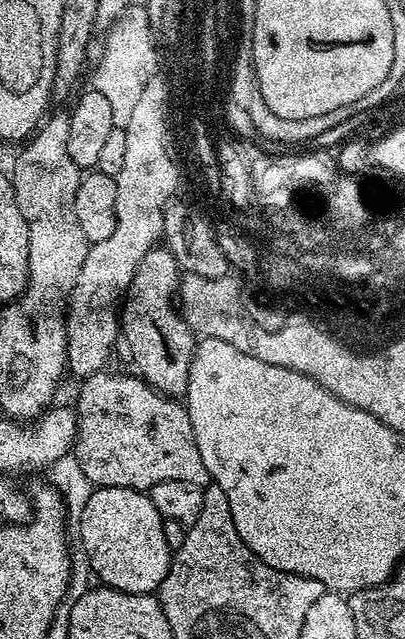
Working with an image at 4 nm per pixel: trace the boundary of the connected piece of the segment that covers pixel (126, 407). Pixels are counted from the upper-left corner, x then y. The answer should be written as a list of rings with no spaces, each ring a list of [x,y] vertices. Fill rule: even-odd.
[[[110,371],[85,377],[78,388],[78,437],[74,439],[72,456],[92,484],[99,488],[135,488],[137,492],[146,492],[156,482],[192,482],[192,486],[200,489],[211,483],[204,458],[200,458],[200,446],[196,446],[196,434],[192,434],[185,403],[158,392],[137,374],[120,376]]]

